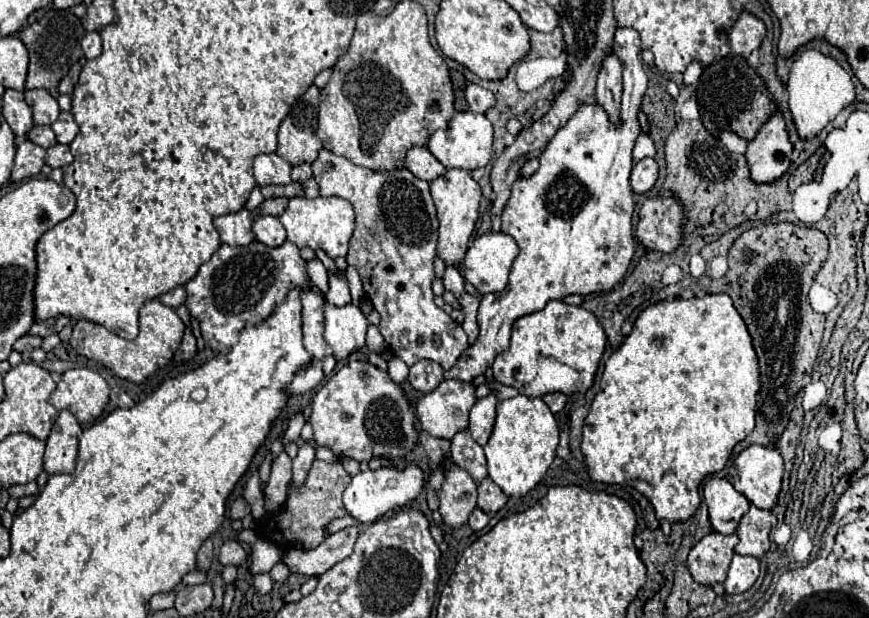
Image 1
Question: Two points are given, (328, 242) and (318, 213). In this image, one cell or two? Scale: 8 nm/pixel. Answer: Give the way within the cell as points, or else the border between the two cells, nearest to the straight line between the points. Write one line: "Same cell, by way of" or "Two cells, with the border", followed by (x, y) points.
Same cell, by way of (320, 228)

